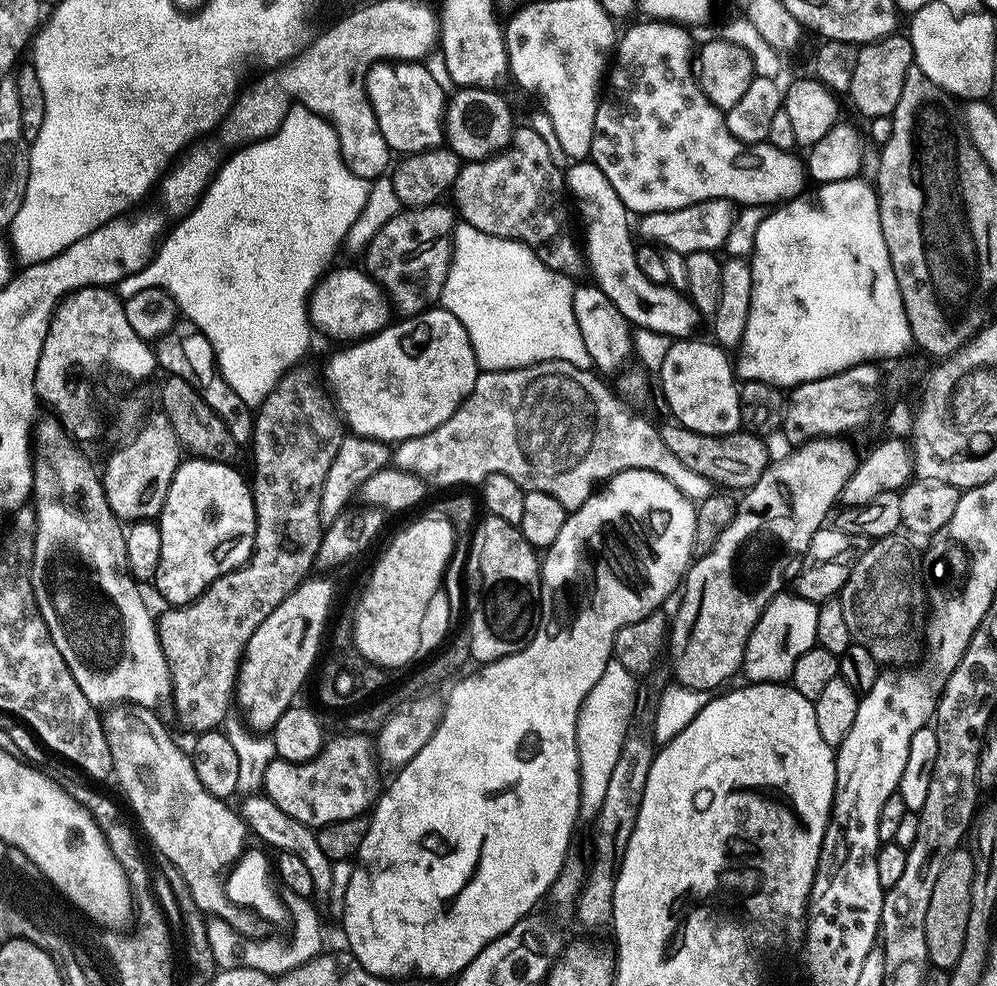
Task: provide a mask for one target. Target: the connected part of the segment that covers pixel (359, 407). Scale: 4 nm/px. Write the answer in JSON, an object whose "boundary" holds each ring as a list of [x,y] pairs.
{"boundary":[[[442,306],[427,308],[417,316],[400,318],[397,324],[389,323],[376,335],[341,348],[344,349],[328,360],[327,383],[333,388],[331,391],[342,419],[355,435],[385,442],[409,440],[442,426],[472,393],[478,375],[476,355],[462,322]]]}

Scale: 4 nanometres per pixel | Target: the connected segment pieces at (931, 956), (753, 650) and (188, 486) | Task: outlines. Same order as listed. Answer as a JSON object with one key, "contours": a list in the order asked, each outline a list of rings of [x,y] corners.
{"contours":[[[[964,846],[956,848],[950,854],[950,858],[946,858],[946,862],[938,874],[938,882],[934,882],[934,891],[930,897],[930,907],[926,909],[926,950],[928,951],[926,960],[934,968],[951,970],[955,963],[958,962],[958,956],[961,954],[962,946],[965,942],[966,924],[969,921],[971,908],[971,887],[978,867],[977,857],[971,851],[968,853],[966,849],[967,847]]],[[[781,594],[779,596],[775,596],[773,600],[770,601],[764,608],[764,613],[762,614],[762,618],[758,618],[758,622],[754,626],[754,630],[750,634],[750,638],[746,642],[746,654],[744,655],[744,663],[742,665],[743,675],[748,675],[747,679],[751,681],[753,684],[778,684],[784,681],[787,681],[789,677],[792,675],[792,671],[794,670],[794,662],[798,662],[798,658],[802,658],[802,654],[806,654],[806,650],[810,650],[811,648],[817,647],[816,643],[816,631],[818,630],[818,607],[813,601],[807,600],[806,598],[802,598],[801,596],[797,596],[795,594]]],[[[185,459],[170,482],[166,502],[162,506],[158,523],[162,534],[162,558],[154,587],[168,599],[172,606],[183,606],[197,600],[222,574],[233,572],[248,563],[256,547],[256,504],[252,501],[249,481],[233,465],[218,460]]]]}

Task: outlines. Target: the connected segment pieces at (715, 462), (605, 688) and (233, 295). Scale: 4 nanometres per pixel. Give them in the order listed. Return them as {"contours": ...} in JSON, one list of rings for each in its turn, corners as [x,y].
{"contours":[[[[668,422],[668,425],[660,428],[660,437],[662,442],[666,442],[670,454],[674,454],[678,462],[682,462],[682,466],[694,470],[695,474],[702,475],[724,490],[751,488],[754,482],[758,482],[758,478],[762,478],[770,463],[768,448],[764,445],[767,443],[761,437],[743,430],[732,432],[728,436],[703,436],[680,424]]],[[[613,658],[608,661],[606,670],[602,670],[602,678],[594,682],[590,694],[586,694],[582,702],[576,723],[581,821],[595,821],[606,798],[606,786],[610,782],[610,773],[614,771],[614,762],[618,762],[618,754],[630,735],[628,723],[631,722],[632,711],[636,708],[636,684],[637,677],[633,676],[630,670],[626,670],[622,662]]],[[[308,106],[289,107],[281,131],[275,132],[267,140],[257,140],[256,143],[241,147],[233,152],[236,153],[225,164],[223,161],[219,165],[212,183],[208,186],[208,191],[202,197],[202,202],[177,223],[180,225],[172,233],[169,231],[163,237],[152,261],[141,272],[136,272],[133,276],[121,280],[118,288],[125,297],[132,296],[143,288],[164,289],[172,296],[177,309],[183,315],[185,312],[192,319],[191,327],[195,331],[206,334],[210,346],[214,346],[216,366],[220,369],[220,377],[228,383],[230,390],[234,390],[234,394],[238,394],[238,398],[242,398],[242,402],[246,402],[249,406],[259,406],[271,394],[279,380],[291,368],[297,367],[303,361],[300,359],[307,354],[308,343],[311,342],[312,336],[314,337],[314,329],[308,318],[308,298],[316,286],[316,281],[329,271],[330,265],[333,263],[331,260],[335,258],[336,251],[342,248],[344,241],[347,241],[350,226],[354,226],[358,214],[362,214],[362,210],[366,206],[370,184],[369,181],[355,177],[350,172],[344,161],[342,141],[336,135],[336,129],[323,116],[319,116]]]]}

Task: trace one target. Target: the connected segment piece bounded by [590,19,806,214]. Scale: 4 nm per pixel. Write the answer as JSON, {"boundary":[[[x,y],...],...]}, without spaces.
{"boundary":[[[649,19],[644,23],[648,24],[636,24],[633,28],[626,29],[625,32],[623,29],[614,49],[614,63],[606,76],[607,88],[602,99],[596,105],[594,138],[592,139],[592,154],[590,157],[591,163],[596,164],[598,170],[602,170],[602,174],[606,174],[610,186],[614,186],[614,194],[618,194],[618,198],[622,198],[622,202],[628,208],[629,213],[669,212],[670,210],[678,210],[707,200],[730,200],[736,206],[776,206],[781,202],[793,200],[795,196],[801,195],[806,188],[806,185],[804,185],[804,180],[806,181],[806,164],[801,157],[799,160],[795,156],[795,151],[776,148],[769,142],[765,142],[745,147],[740,150],[744,152],[736,152],[732,156],[734,141],[728,129],[725,113],[712,104],[708,95],[700,88],[699,79],[694,75],[694,44],[692,48],[692,40],[688,37],[689,29],[675,22],[661,22],[654,19]]]}

